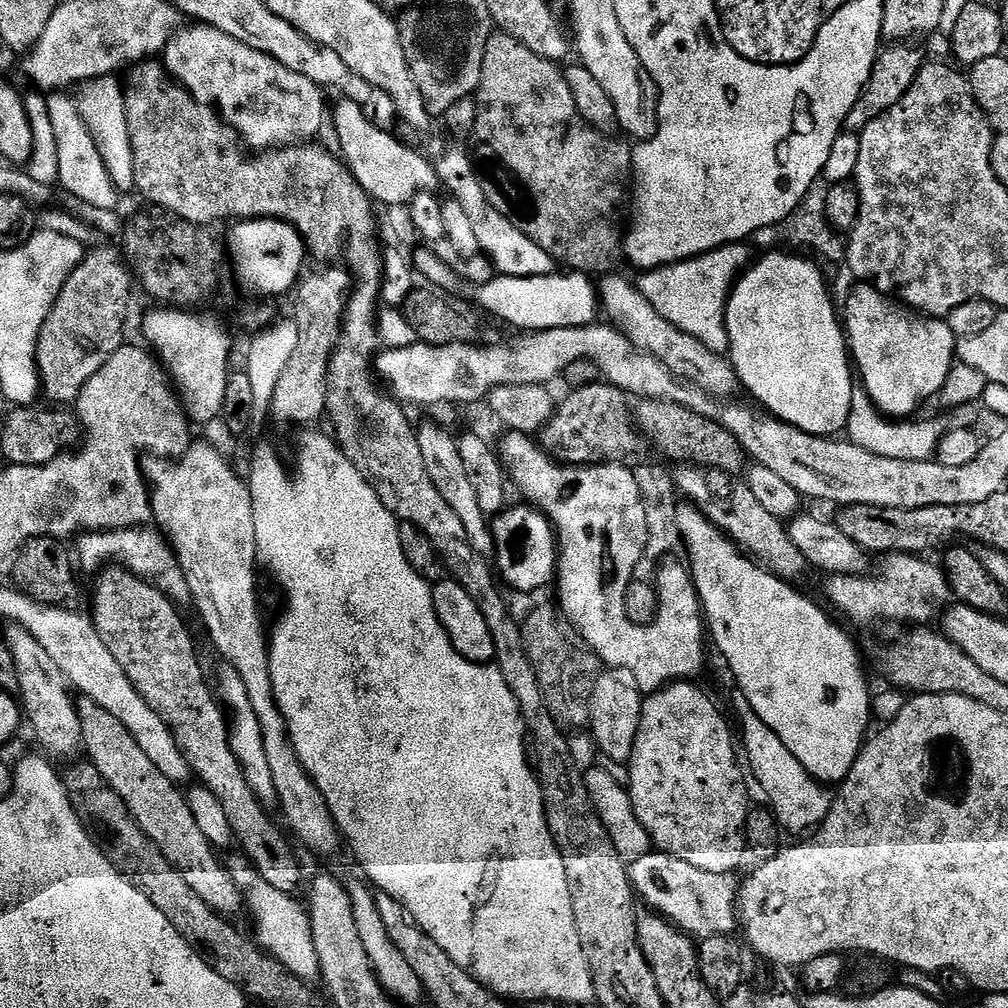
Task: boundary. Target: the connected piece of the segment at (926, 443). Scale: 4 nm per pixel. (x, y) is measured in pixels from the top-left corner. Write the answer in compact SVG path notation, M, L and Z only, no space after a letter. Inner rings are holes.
M856 398L852 401L852 409L848 415L846 436L851 443L862 446L862 450L870 450L870 454L878 454L882 458L924 461L935 455L940 440L946 433L975 429L981 414L984 414L981 403L974 401L949 409L941 413L942 416L914 422L915 420L908 418L889 418L876 407L874 401Z

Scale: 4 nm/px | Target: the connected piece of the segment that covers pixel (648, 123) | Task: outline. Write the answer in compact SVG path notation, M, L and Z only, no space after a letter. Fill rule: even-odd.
M610 2L596 4L592 7L585 7L578 4L574 8L576 12L576 24L582 32L582 57L581 61L585 67L591 70L594 78L601 83L602 88L609 94L614 102L617 125L620 130L628 132L637 141L648 140L657 132L657 95L648 92L644 84L644 71L640 66L640 60L634 54L633 47L627 42L625 32L618 22L617 10ZM603 40L608 40L608 50L600 52L591 44L600 44Z

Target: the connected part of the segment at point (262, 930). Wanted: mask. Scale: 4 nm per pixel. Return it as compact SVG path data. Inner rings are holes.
M259 878L253 880L250 908L252 904L252 920L256 923L254 936L260 947L301 980L308 982L311 981L311 976L319 977L319 958L315 953L314 938L311 936L309 909L303 903L300 905L293 893L276 890L274 886L270 886L270 882Z

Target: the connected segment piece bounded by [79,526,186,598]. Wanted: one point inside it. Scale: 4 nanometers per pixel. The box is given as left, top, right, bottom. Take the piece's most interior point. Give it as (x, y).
(146, 552)

